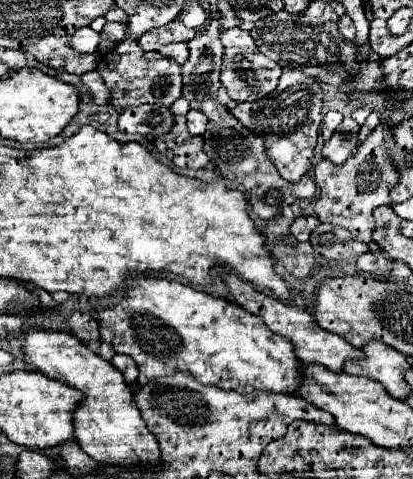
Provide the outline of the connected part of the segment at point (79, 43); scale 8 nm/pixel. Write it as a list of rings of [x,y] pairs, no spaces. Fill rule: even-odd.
[[[83,27],[71,35],[71,47],[79,53],[95,53],[99,45],[99,33],[91,27]]]

